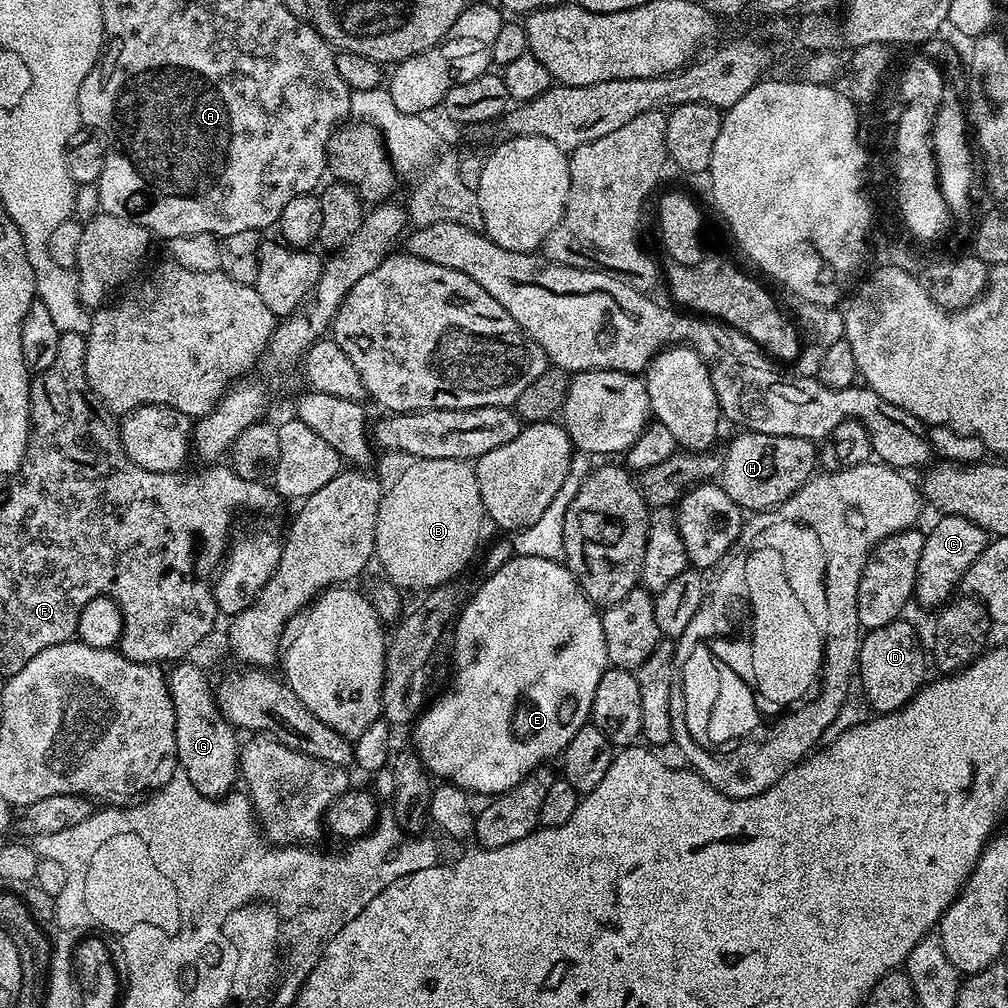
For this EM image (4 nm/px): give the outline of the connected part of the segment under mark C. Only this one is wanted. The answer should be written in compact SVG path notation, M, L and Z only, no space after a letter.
M941 515L939 517L940 521L937 522L936 525L933 526L932 529L927 529L926 535L924 537L924 545L922 546L922 558L918 558L918 574L916 575L916 590L914 593L915 603L920 603L924 608L933 608L933 610L939 609L941 606L948 603L949 600L953 599L954 593L961 587L964 576L970 570L970 566L975 562L977 558L982 554L982 550L988 545L988 541L990 539L989 533L983 532L982 529L977 526L974 522L970 522L966 518L962 518L961 516L946 516Z

